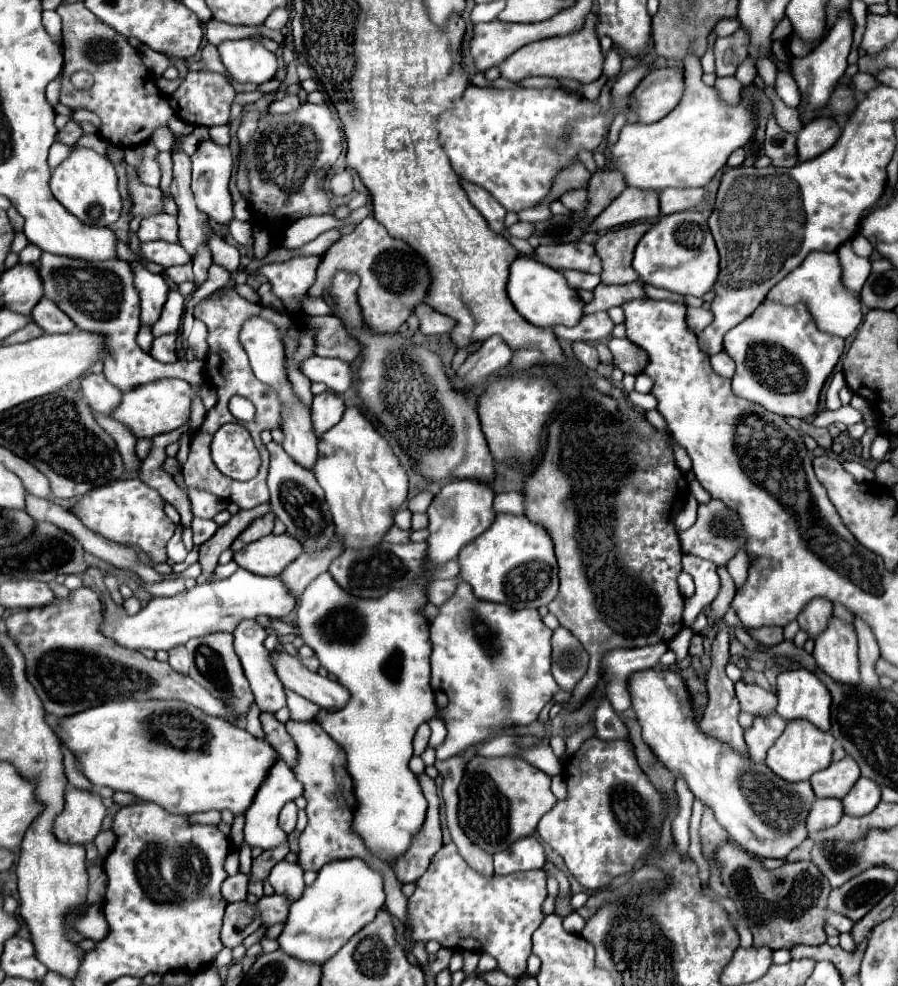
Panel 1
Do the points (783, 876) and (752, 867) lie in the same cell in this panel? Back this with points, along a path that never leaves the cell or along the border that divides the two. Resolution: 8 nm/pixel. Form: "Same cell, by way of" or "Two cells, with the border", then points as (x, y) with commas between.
Same cell, by way of (755, 870)

